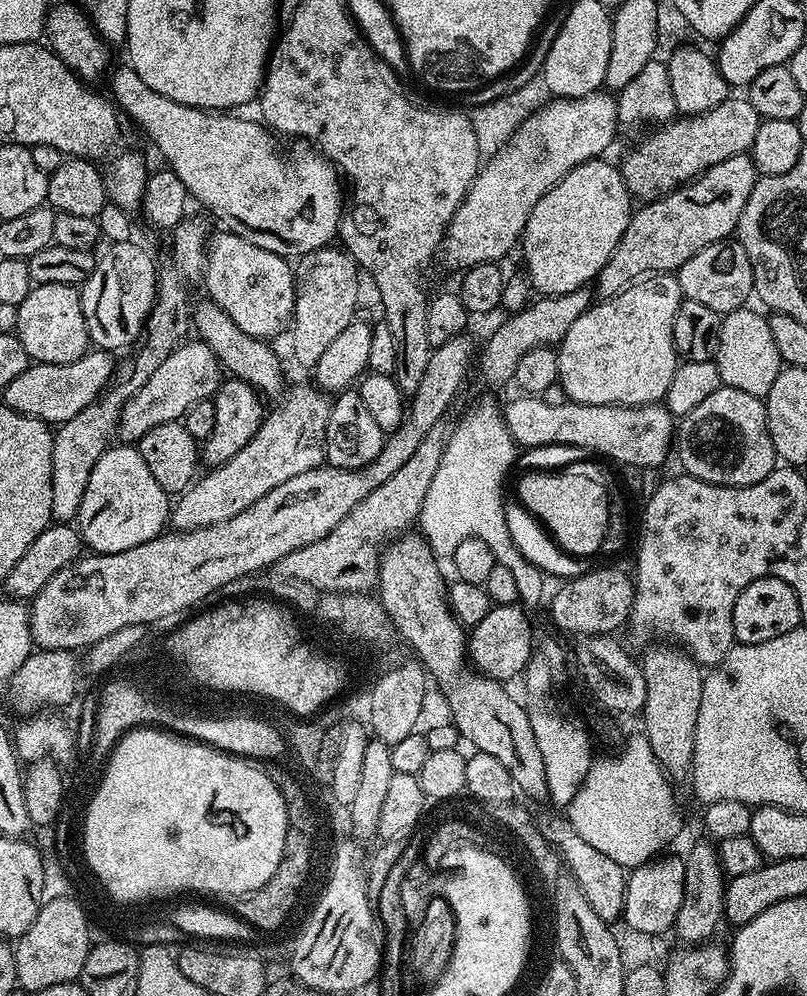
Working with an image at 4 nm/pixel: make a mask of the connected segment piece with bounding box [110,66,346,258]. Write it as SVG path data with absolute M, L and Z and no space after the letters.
M131 66L123 67L111 69L111 99L127 119L129 116L152 139L153 146L164 155L168 163L165 165L182 178L182 186L186 186L189 197L209 208L227 231L285 258L299 258L319 248L327 248L337 239L346 196L340 193L342 176L335 164L308 146L300 146L304 148L296 148L287 156L280 149L281 141L263 123L243 120L236 116L240 114L221 114L174 102L158 94L158 90L150 90Z

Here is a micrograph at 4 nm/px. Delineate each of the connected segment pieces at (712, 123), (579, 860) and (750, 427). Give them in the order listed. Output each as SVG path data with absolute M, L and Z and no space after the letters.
M729 98L714 110L704 112L701 116L689 116L687 118L676 118L667 124L662 124L651 129L652 132L645 140L640 140L624 156L624 161L619 161L620 174L629 193L641 201L657 200L667 192L674 192L677 188L693 181L702 175L710 166L718 162L726 162L726 158L743 156L749 151L754 142L754 134L758 134L758 126L761 117L758 110L754 110L752 103L746 98Z
M567 815L548 816L539 821L539 827L542 835L560 856L567 875L574 877L582 894L586 894L586 902L590 902L594 914L609 922L619 921L624 915L625 869L621 868L618 862L614 862L614 858L606 858L602 850L594 850L594 846L590 846L582 838L582 834L574 830Z
M721 386L705 398L695 410L690 410L678 424L674 436L674 456L680 459L680 464L687 475L698 478L702 482L721 484L731 488L750 486L754 482L762 482L766 474L777 467L778 457L774 450L774 442L768 429L768 409L765 401L754 394L746 394L743 390L734 390Z

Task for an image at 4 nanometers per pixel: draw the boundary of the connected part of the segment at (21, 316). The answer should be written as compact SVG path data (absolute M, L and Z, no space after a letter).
M38 284L14 310L16 337L26 346L29 361L37 364L74 362L89 351L86 318L82 318L79 291L71 284Z

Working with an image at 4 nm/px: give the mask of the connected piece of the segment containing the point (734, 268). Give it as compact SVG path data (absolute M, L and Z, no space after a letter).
M735 238L719 240L717 244L706 246L706 250L698 250L698 254L694 254L694 258L690 258L690 262L686 262L680 267L678 279L680 281L680 295L683 299L702 302L702 306L710 306L710 310L721 314L727 314L745 307L754 292L750 258L746 258L746 250Z

